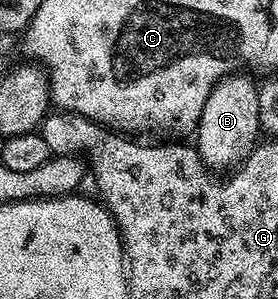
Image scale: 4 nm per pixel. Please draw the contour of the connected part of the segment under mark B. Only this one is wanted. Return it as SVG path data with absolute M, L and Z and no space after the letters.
M232 75L218 81L205 99L205 107L201 111L199 128L197 130L197 148L199 158L207 164L208 169L231 171L242 165L243 160L250 155L261 137L257 103L259 102L259 85L251 82L250 76Z

